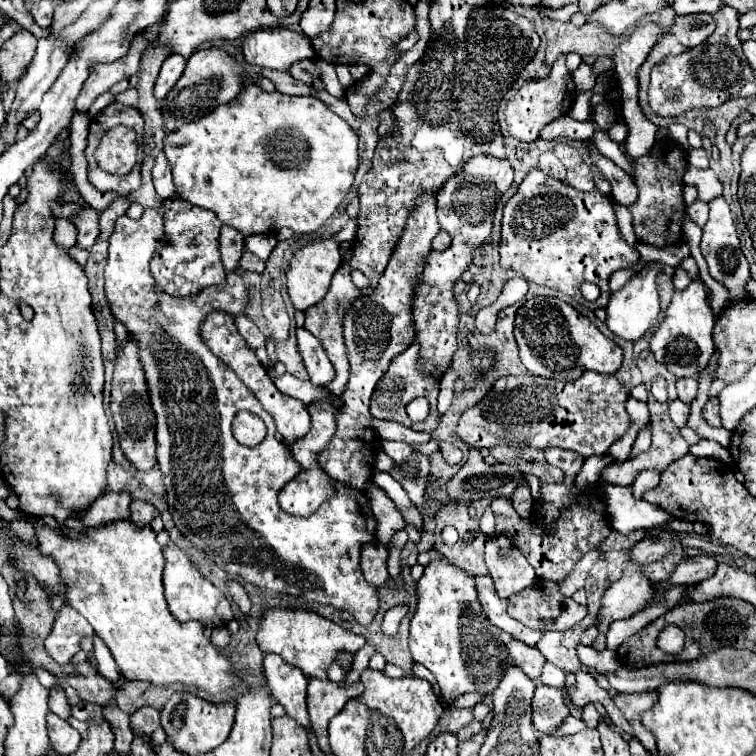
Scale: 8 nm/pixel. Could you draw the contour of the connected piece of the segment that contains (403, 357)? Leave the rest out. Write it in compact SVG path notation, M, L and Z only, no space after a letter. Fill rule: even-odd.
M414 340L414 344L402 352L400 356L396 356L396 360L392 360L388 372L380 378L380 384L376 384L376 392L372 394L372 400L370 400L370 414L376 416L376 418L382 418L382 420L394 420L394 422L400 422L400 424L406 424L418 432L434 432L436 426L438 426L438 412L436 412L436 398L438 398L438 378L434 376L424 376L420 372L420 362L418 362L418 340ZM418 396L434 396L434 400L428 400L430 402L430 414L426 420L422 422L412 422L406 414L406 404L412 402L414 398Z

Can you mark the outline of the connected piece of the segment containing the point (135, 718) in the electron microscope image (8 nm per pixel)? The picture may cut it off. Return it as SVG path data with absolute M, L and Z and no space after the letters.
M140 708L130 716L130 726L134 732L152 734L160 726L160 712L156 708Z

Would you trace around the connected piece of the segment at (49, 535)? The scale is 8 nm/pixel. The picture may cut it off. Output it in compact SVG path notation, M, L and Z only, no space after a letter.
M28 516L25 520L36 530L38 550L44 556L54 558L58 564L60 580L66 584L66 602L78 610L92 624L94 632L106 642L124 678L150 680L158 686L184 682L196 686L198 690L206 690L208 694L218 694L238 684L238 676L230 672L230 660L224 658L204 636L204 626L196 622L180 624L168 612L162 586L162 546L156 542L156 534L150 524L136 526L132 520L116 520L96 528L84 528L78 538L70 538L62 528L50 528L37 517Z

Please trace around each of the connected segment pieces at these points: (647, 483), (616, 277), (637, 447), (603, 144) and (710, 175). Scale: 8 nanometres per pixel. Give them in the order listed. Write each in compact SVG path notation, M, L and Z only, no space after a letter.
M642 470L642 472L636 476L634 486L632 486L634 496L636 496L636 498L642 498L642 494L644 494L646 490L650 490L650 488L656 488L658 482L660 482L660 472L658 472L658 470Z
M628 268L628 270L618 270L618 272L614 272L612 278L610 278L610 290L612 290L612 292L620 290L620 288L632 278L632 274L636 274L636 272L630 270L630 268Z
M646 426L646 428L638 434L638 438L636 438L636 442L634 442L632 452L630 452L628 458L634 458L634 456L638 456L640 452L644 452L646 448L650 447L650 434L652 434L652 430L650 430L650 426Z
M594 122L594 136L592 136L592 140L594 140L596 148L598 148L604 156L608 156L614 164L618 164L618 166L620 166L622 170L626 170L628 174L632 174L632 164L630 164L630 160L620 152L618 144L610 140L608 132L606 132L604 128L600 128L596 122Z
M688 166L688 172L683 177L685 185L694 184L698 188L698 198L700 200L714 200L722 194L722 184L718 180L718 176L714 174L714 170L696 170L692 166Z

